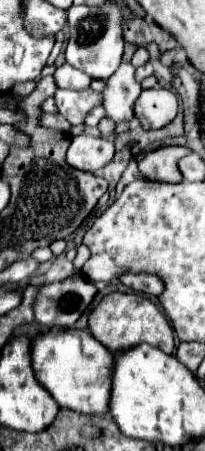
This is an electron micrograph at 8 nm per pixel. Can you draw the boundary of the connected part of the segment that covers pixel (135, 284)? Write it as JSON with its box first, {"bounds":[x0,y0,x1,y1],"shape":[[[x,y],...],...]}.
{"bounds":[120,272,164,296],"shape":[[[124,272],[124,276],[120,276],[120,282],[128,288],[132,288],[138,294],[152,294],[152,296],[160,296],[164,290],[164,284],[158,276],[154,274],[132,274],[132,272]]]}

